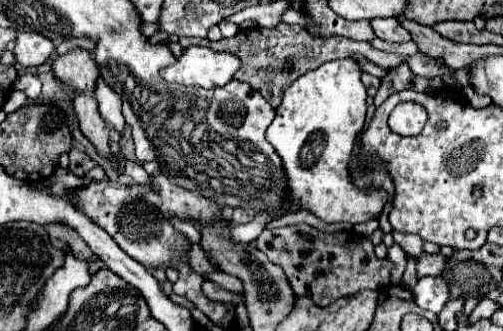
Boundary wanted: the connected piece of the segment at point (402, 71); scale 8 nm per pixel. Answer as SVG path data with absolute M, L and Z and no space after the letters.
M400 65L396 69L390 69L386 73L386 77L382 77L382 85L378 87L378 93L374 97L374 105L382 105L392 93L398 93L398 91L404 91L404 89L412 89L412 91L425 92L428 87L440 90L442 88L441 77L435 77L433 79L426 79L417 75L414 75L408 65Z

